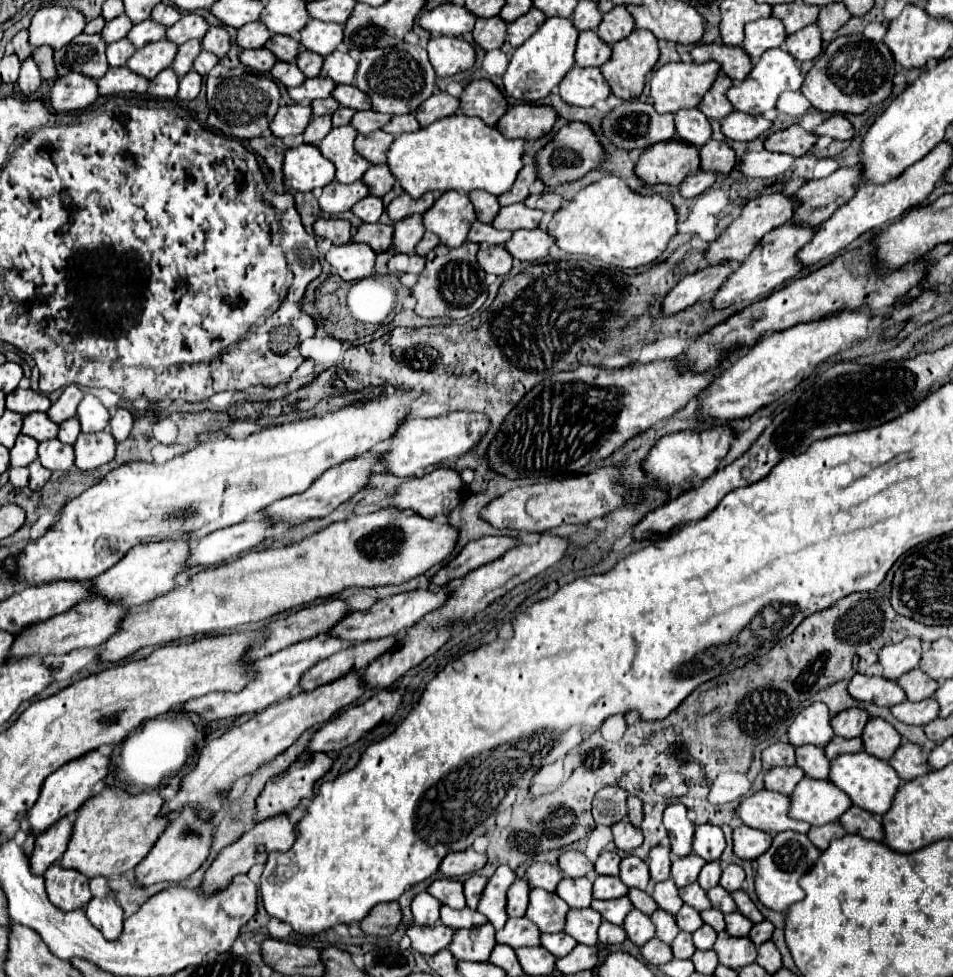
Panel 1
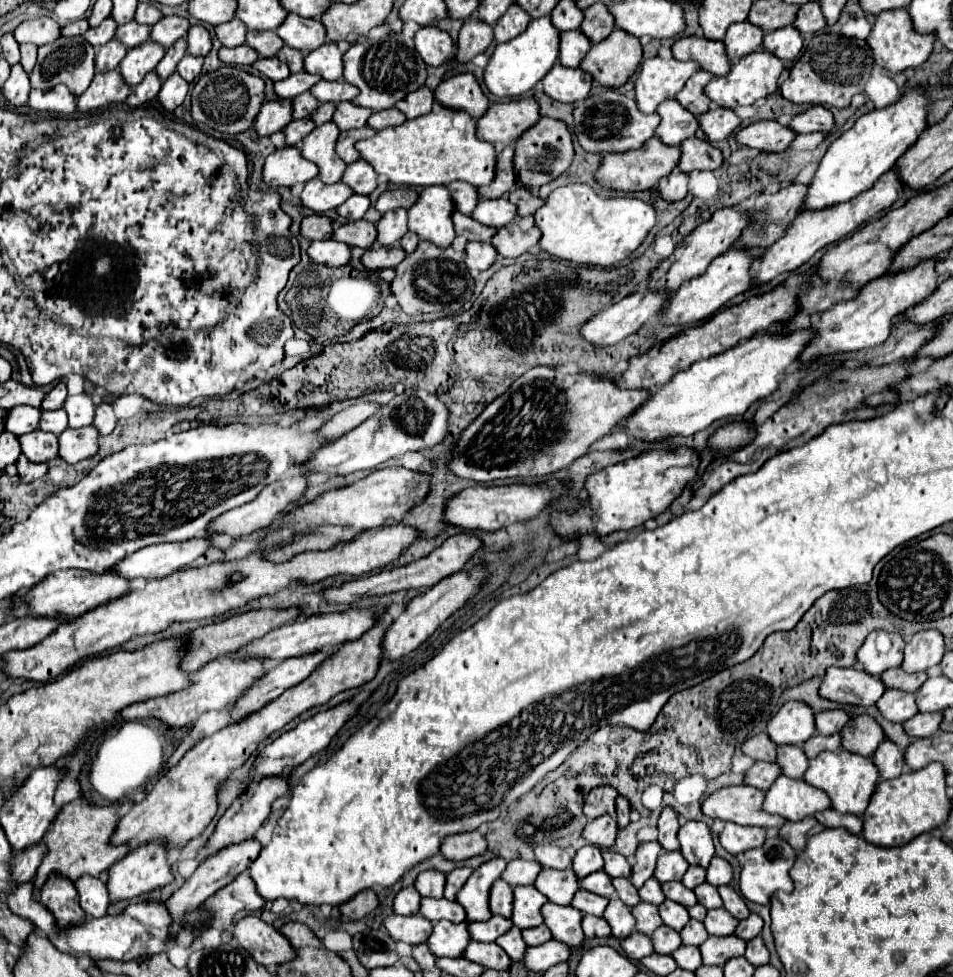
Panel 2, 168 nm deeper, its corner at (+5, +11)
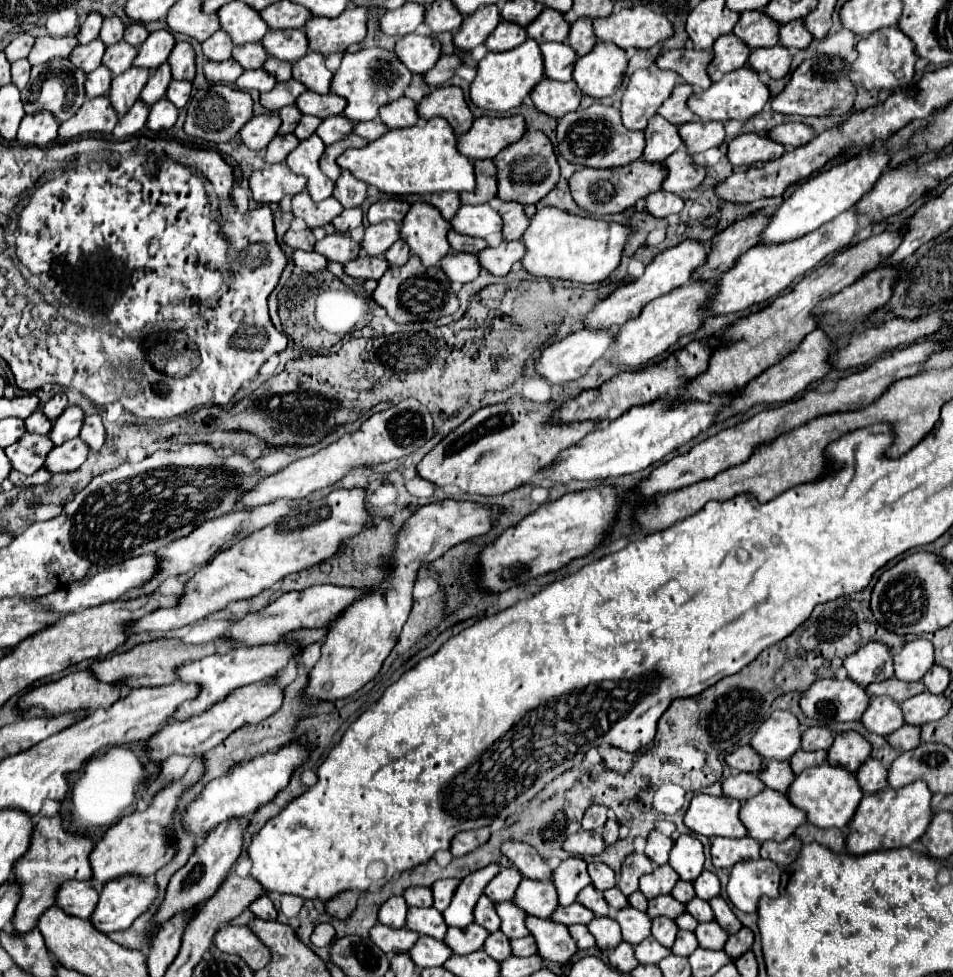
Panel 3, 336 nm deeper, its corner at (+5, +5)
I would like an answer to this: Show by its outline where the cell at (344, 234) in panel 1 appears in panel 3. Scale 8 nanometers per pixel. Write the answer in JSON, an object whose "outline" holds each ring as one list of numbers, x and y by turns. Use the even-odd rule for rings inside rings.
{"outline":[[290,229,290,231,286,231,286,235,284,235,284,243,286,243,288,247,292,247,292,249,312,251,316,239,314,239,312,231,306,231,306,229,302,229,302,231,292,231,292,229]]}

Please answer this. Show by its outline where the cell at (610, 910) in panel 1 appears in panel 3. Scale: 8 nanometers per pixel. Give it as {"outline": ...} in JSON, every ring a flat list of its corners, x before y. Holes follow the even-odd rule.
{"outline":[[572,903,570,907,558,907,550,919,554,923,562,923,562,925,572,925,572,923,584,923,588,925,594,915,590,915,590,911,586,911,586,907,582,907,580,903]]}

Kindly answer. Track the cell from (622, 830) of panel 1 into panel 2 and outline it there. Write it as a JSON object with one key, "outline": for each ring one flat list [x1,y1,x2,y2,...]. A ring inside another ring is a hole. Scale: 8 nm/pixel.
{"outline":[[602,815,598,819,594,819,592,823,588,823,584,827,582,833,590,843,598,845,598,847,612,847,618,835,618,823,616,817,612,815]]}

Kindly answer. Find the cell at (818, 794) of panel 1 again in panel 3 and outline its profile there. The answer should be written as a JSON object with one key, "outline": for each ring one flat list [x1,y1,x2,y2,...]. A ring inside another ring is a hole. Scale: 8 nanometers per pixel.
{"outline":[[764,789,750,797,740,807,740,821,748,831,748,837,764,841,784,841,798,825,806,823,806,815,800,815,798,807,790,807,786,795]]}

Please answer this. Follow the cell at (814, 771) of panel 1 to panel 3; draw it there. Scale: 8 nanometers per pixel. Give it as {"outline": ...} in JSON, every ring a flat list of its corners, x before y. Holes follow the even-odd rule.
{"outline":[[762,759,762,771,760,771,760,781,778,793,786,793,786,787,790,787,794,773,790,771,790,763,774,761,774,759]]}

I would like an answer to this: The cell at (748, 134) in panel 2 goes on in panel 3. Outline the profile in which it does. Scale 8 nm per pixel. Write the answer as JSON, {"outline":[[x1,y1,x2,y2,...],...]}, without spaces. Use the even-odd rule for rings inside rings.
{"outline":[[744,133,730,141,728,145,728,161,738,165,752,165,758,161,772,161,784,153,784,147,766,139,764,135]]}

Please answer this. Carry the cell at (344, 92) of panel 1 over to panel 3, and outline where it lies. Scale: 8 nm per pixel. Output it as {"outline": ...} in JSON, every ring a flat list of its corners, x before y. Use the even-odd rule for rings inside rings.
{"outline":[[312,91,302,93,296,99,296,107,302,115,314,115,318,119,326,119,330,115,340,115,346,107,346,99,328,93,328,95,314,95]]}

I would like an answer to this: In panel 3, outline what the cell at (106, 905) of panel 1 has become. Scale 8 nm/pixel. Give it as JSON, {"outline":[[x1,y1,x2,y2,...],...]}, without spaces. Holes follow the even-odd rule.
{"outline":[[66,881,56,891,56,905,66,913,80,919,90,919,98,903,98,891,86,881]]}

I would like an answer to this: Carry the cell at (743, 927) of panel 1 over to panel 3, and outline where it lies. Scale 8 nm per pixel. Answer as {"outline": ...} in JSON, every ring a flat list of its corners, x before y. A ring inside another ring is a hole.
{"outline":[[700,923,698,927,696,927,696,931,694,931,694,935,696,935,696,939,698,939,698,945,702,947,702,949,722,949,724,947,724,943,726,943,726,939,728,939,728,935,726,935,726,931,722,931,722,927,718,927,716,923]]}

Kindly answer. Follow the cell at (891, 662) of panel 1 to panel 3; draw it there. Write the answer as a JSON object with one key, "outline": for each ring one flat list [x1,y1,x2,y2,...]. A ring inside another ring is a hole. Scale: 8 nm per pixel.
{"outline":[[872,641,844,659,844,669,848,671,848,679,866,687,874,681,886,681,894,675,892,653,886,645]]}

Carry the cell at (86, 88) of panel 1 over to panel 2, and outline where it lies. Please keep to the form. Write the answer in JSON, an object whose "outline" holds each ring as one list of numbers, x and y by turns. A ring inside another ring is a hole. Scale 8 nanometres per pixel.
{"outline":[[56,85,50,91,42,89,32,89,28,105,34,113,44,113,44,115,56,115,56,117,68,117,76,109,78,97,64,85]]}

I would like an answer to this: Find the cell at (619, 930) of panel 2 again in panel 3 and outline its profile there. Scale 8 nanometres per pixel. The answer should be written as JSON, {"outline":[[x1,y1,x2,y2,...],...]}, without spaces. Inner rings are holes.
{"outline":[[596,917,588,923,588,931,594,935,596,945,600,949,614,949,618,943,622,943,622,935,618,931,618,923,610,917]]}

